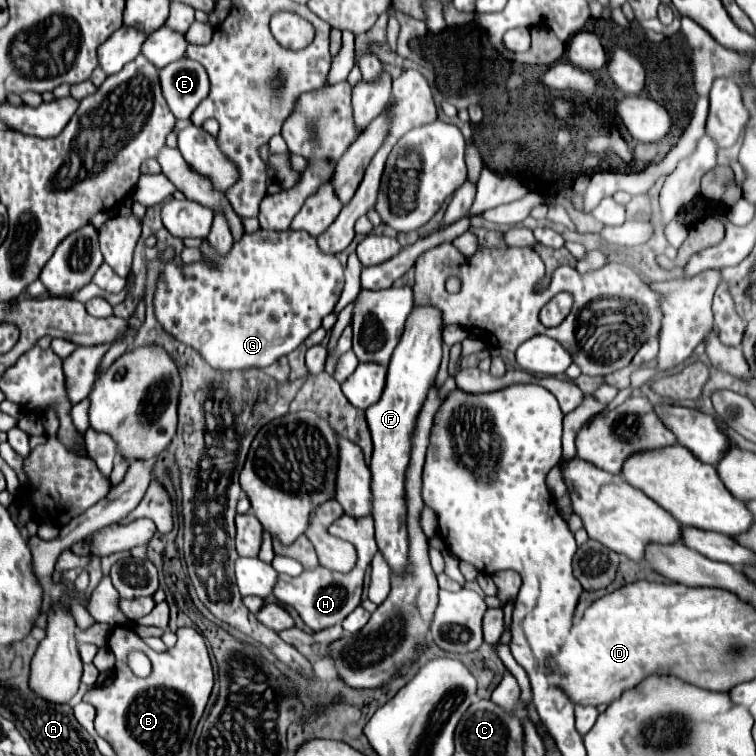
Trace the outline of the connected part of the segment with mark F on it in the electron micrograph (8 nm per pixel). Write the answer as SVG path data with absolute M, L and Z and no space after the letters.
M414 305L406 319L404 335L396 345L382 397L366 409L368 427L374 441L372 453L372 517L376 523L378 549L384 553L392 573L400 573L408 565L408 531L406 531L406 501L404 501L404 471L410 461L410 435L418 411L426 399L442 359L442 311L432 305Z

